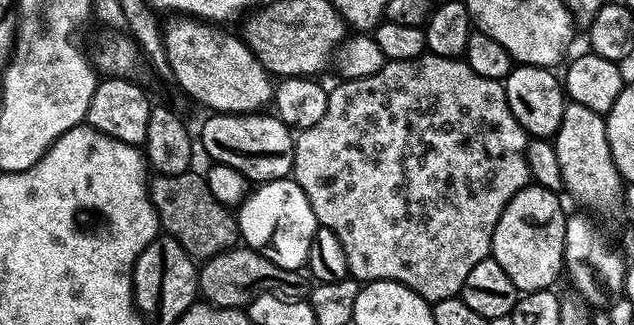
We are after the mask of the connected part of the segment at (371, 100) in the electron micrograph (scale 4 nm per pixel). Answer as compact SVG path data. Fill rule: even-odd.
M424 52L413 60L384 61L383 67L373 72L373 76L348 78L340 83L340 86L330 87L325 116L321 116L313 128L305 128L295 134L293 181L299 185L301 192L305 192L313 208L313 216L320 226L329 228L329 232L341 240L350 277L356 278L360 284L400 282L432 304L443 298L456 297L463 289L465 276L469 276L469 272L473 272L481 260L491 257L493 228L497 228L497 220L501 220L505 204L509 204L509 200L513 200L513 196L517 196L517 192L524 190L531 182L527 167L529 135L509 108L503 82L489 80L489 76L477 76L477 72L473 72L473 68L469 68L462 57L446 58Z

